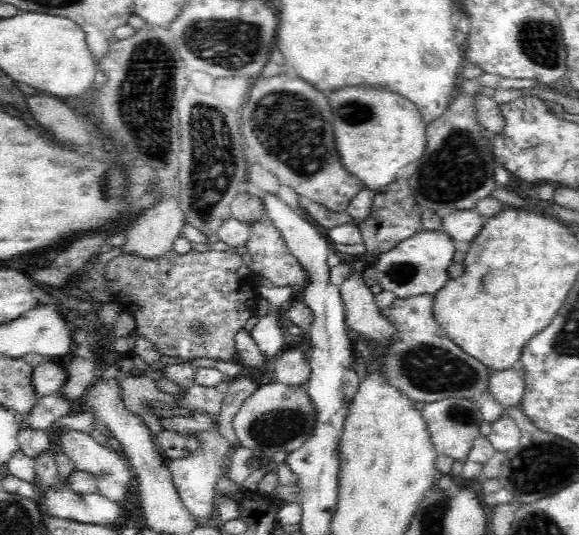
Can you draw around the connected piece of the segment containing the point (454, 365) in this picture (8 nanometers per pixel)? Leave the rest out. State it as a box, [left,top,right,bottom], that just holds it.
[380,294,503,421]

